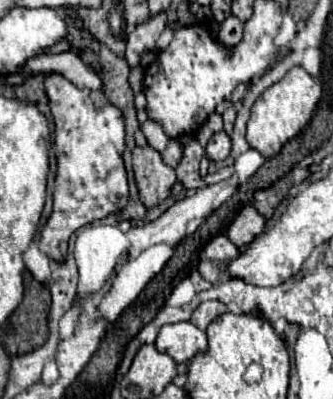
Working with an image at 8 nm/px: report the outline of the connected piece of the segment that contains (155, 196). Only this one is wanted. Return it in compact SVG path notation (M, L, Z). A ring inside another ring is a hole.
M136 146L132 150L132 170L144 206L156 206L170 196L170 188L176 182L176 172L162 162L160 152L150 146Z

